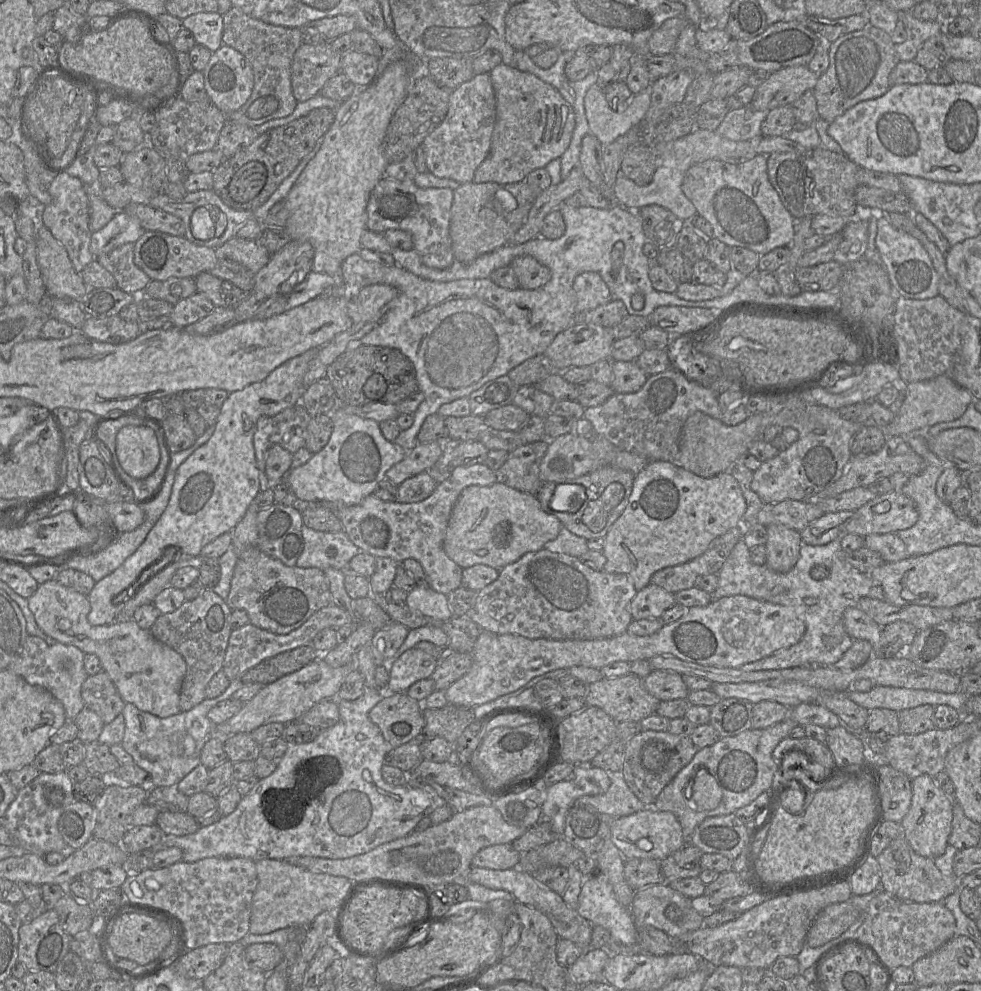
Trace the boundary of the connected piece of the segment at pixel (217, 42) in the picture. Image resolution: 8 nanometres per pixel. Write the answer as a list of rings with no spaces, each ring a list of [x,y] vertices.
[[[200,12],[182,20],[182,26],[190,30],[197,44],[211,52],[218,50],[222,43],[223,16],[214,12]]]

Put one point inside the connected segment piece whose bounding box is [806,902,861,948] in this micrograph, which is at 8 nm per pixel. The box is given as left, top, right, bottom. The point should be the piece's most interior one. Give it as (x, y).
(832, 921)

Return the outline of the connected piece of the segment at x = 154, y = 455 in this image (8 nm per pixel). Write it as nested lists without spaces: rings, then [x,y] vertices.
[[[126,425],[116,436],[115,451],[109,452],[113,468],[122,468],[134,479],[145,479],[158,467],[160,448],[155,431],[145,425]]]

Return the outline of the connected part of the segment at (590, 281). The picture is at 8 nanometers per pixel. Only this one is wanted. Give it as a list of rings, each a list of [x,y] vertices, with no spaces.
[[[596,272],[579,274],[574,280],[573,289],[577,297],[576,312],[593,310],[613,299],[607,284]]]

